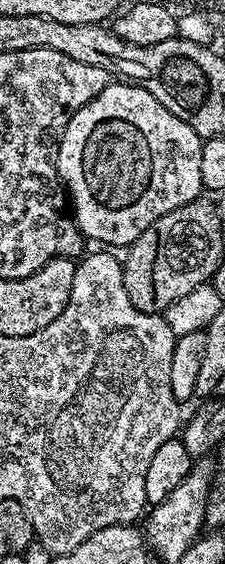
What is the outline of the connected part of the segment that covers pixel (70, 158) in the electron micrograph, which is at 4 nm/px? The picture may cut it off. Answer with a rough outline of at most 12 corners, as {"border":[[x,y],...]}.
{"border":[[112,81],[69,120],[75,225],[130,247],[204,193],[199,137]]}

